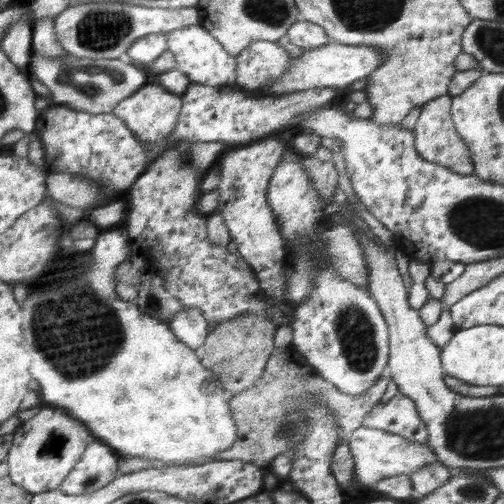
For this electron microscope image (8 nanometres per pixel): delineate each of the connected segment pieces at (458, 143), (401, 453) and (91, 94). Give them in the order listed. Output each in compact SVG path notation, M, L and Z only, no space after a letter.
M444 95L427 102L422 106L421 114L413 128L418 154L430 162L440 163L458 174L472 174L474 160L468 144L458 136L452 119L453 98Z
M362 426L360 429L354 430L354 433L346 438L346 442L350 444L355 458L354 474L358 487L374 486L389 477L410 476L410 474L418 472L420 468L433 465L442 466L439 456L435 454L428 442L426 444L411 442L407 438L398 434L390 434L384 430Z
M32 51L27 73L49 88L53 106L66 105L94 114L111 112L116 104L147 85L143 66L125 58L92 60L78 58L70 53L66 53L64 57L50 57Z

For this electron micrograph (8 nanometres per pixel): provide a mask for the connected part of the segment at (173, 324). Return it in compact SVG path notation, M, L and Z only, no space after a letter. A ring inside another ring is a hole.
M184 307L169 322L170 329L188 347L201 351L209 334L208 321L198 307Z

